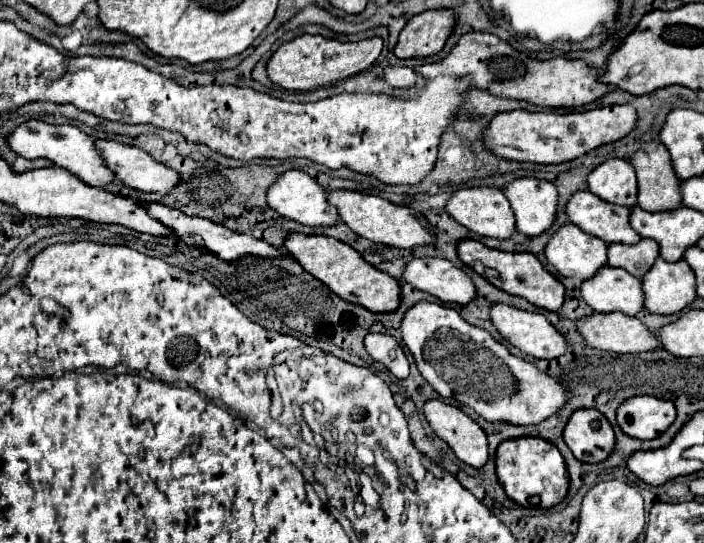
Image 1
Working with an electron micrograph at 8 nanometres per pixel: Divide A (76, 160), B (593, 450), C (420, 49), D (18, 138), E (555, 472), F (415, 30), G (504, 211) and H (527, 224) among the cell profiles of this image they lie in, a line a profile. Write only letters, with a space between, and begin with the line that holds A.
A D
B
C F
E
G
H

